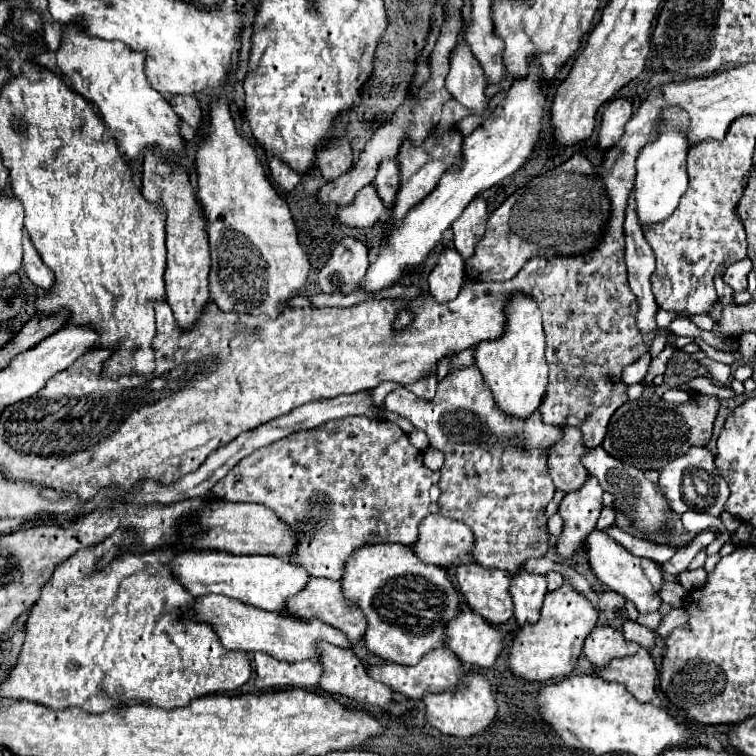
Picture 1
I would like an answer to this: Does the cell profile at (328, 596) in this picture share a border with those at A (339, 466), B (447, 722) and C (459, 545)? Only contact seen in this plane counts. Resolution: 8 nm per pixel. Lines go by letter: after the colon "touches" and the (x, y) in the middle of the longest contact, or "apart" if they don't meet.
A: touches (325, 577)
B: apart
C: apart

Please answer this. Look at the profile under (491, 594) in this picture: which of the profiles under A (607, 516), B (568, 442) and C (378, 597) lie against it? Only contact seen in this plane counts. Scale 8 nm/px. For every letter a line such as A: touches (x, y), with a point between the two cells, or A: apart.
A: apart
B: apart
C: touches (459, 593)

